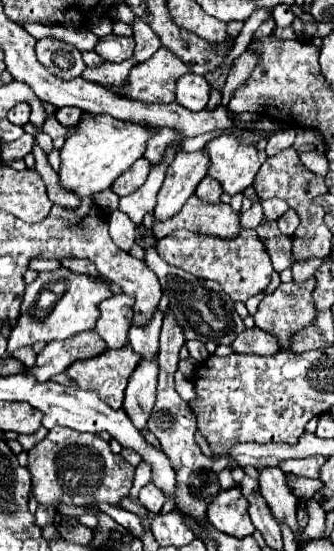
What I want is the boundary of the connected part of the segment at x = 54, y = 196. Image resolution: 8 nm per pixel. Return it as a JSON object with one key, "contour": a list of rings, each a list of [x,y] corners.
{"contour":[[[35,141],[35,145],[33,145],[33,155],[35,155],[35,161],[37,161],[37,165],[35,165],[35,167],[37,167],[37,173],[43,177],[45,185],[47,185],[49,199],[51,199],[55,205],[63,207],[63,209],[77,209],[77,207],[81,205],[81,199],[79,199],[73,191],[67,191],[67,189],[61,185],[59,175],[51,169],[51,165],[49,165],[49,161],[47,161],[47,155],[45,155],[43,149],[37,145],[37,141]]]}

